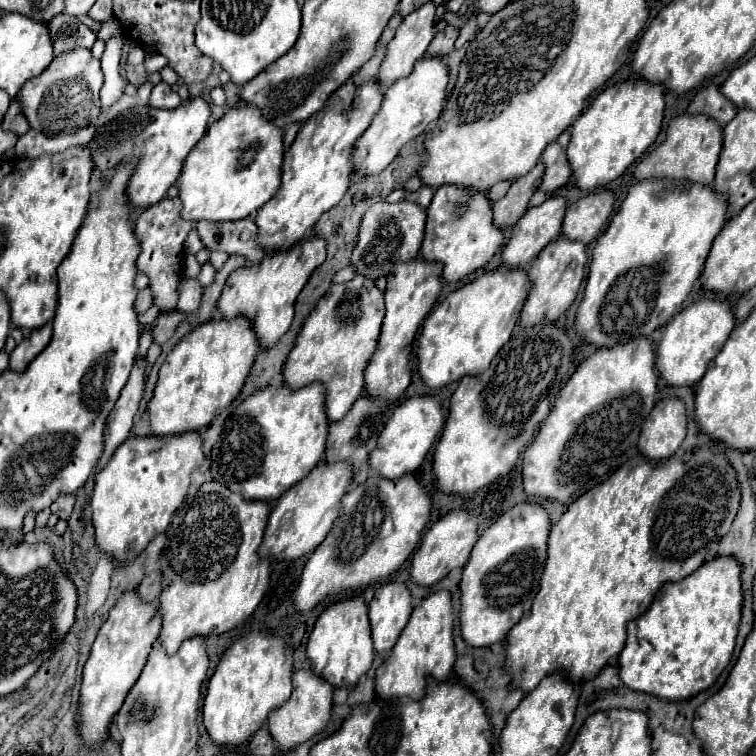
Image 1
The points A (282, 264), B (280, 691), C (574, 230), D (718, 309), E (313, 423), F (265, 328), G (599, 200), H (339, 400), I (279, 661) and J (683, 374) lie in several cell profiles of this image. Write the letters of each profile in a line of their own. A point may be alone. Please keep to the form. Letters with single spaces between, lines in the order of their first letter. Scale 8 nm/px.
A F
B I
C G
D J
E
H

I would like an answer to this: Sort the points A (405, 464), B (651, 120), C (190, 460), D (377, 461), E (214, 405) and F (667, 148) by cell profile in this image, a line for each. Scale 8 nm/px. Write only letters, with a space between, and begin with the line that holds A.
A D
B
C
E
F

